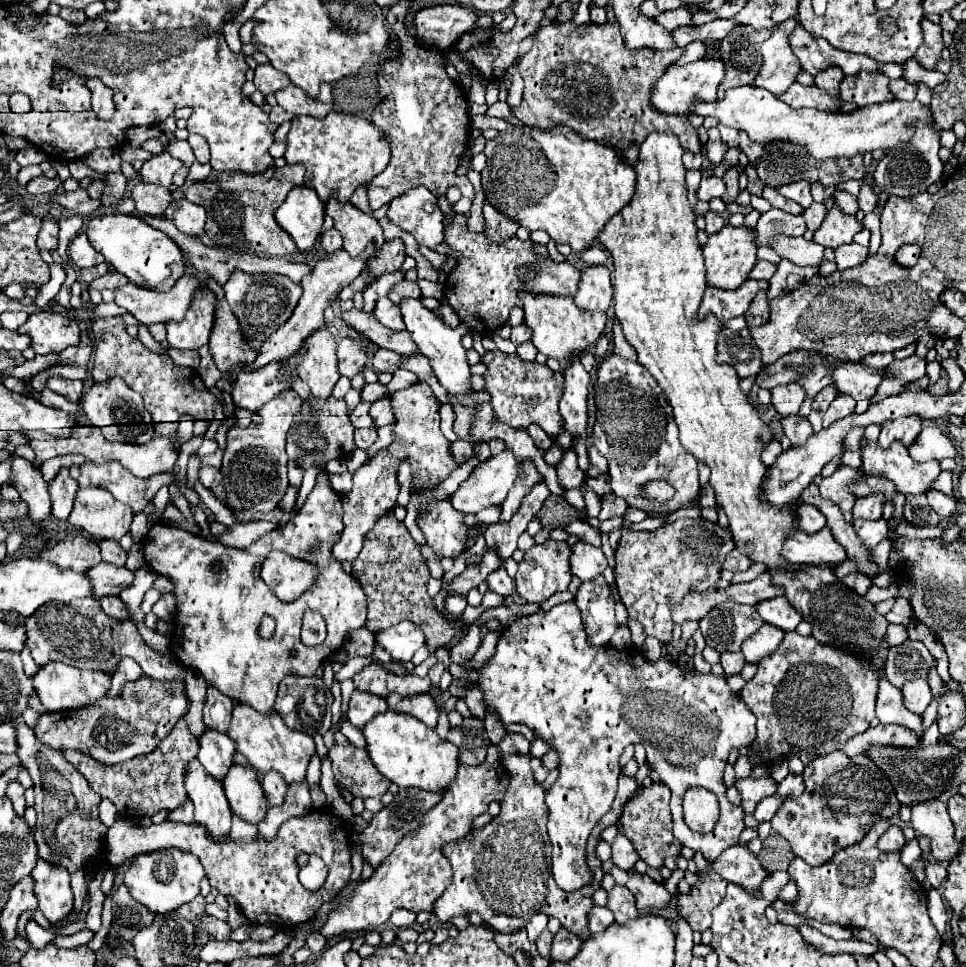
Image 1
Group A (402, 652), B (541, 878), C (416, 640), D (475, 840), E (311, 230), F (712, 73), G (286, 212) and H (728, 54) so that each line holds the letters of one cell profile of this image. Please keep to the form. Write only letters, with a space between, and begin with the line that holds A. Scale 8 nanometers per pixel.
A C
B D
E G
F
H

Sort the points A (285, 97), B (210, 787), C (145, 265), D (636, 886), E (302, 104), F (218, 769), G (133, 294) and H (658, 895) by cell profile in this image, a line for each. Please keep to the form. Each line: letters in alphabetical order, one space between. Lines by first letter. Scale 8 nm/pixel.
A E
B
C
D H
F
G

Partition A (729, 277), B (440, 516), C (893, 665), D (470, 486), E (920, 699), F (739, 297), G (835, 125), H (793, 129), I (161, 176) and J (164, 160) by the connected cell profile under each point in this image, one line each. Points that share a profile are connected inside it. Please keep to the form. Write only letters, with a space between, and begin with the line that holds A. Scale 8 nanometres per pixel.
A
B
C
D
E
F
G H
I J

